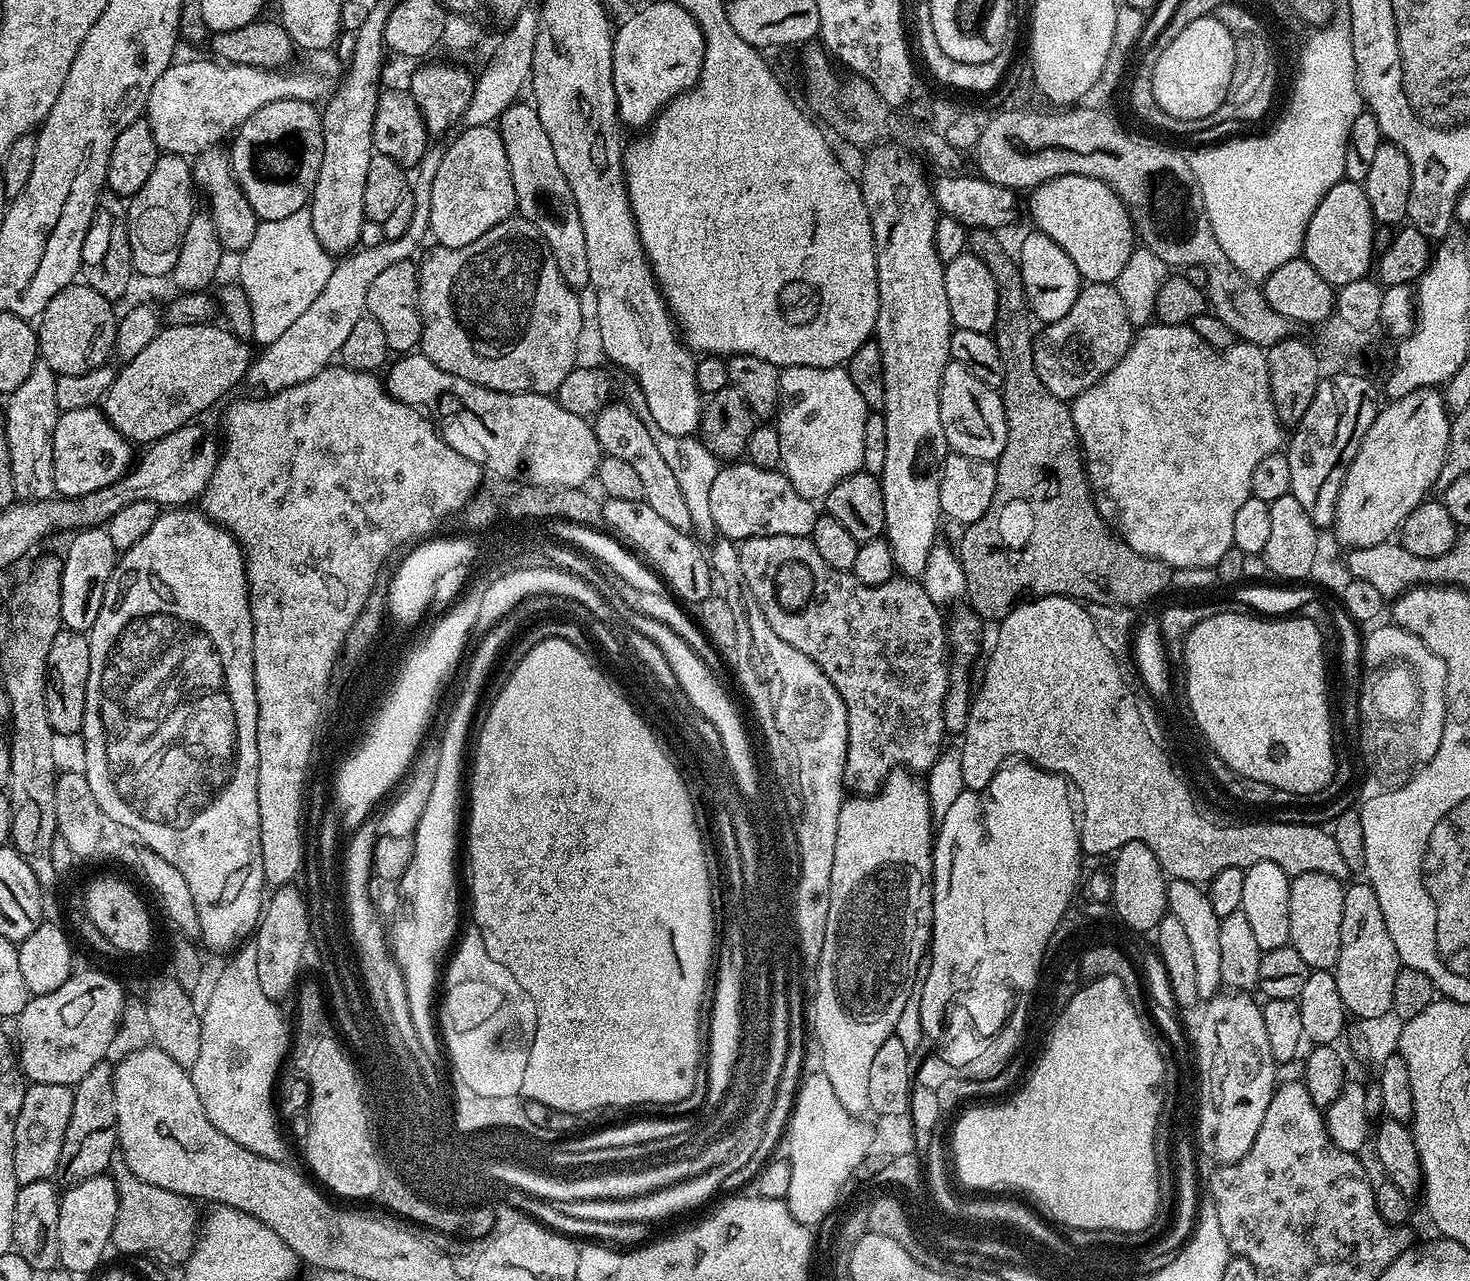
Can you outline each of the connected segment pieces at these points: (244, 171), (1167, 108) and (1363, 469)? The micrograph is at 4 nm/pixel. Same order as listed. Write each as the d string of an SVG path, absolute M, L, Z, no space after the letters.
M275 100L250 114L246 122L236 129L231 137L230 159L232 173L236 176L246 202L254 210L257 221L286 218L294 210L309 207L312 191L318 182L318 170L322 170L322 146L324 145L324 126L322 112L316 104L301 100Z
M1214 14L1195 19L1190 26L1182 30L1182 34L1178 35L1178 38L1174 38L1166 46L1166 50L1163 51L1154 68L1153 98L1155 107L1180 120L1206 118L1210 114L1214 114L1214 110L1218 110L1218 106L1222 106L1233 74L1234 38L1228 27Z
M1417 388L1408 395L1397 397L1385 409L1379 409L1370 430L1358 446L1358 454L1344 476L1344 484L1338 494L1334 533L1345 544L1345 549L1365 548L1383 544L1388 536L1399 529L1400 523L1410 515L1419 504L1424 503L1433 491L1438 474L1448 453L1448 439L1452 429L1450 412L1446 410L1439 389Z

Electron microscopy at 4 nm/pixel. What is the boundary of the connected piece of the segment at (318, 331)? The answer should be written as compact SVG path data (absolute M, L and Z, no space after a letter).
M429 146L422 154L420 163L414 165L406 180L407 195L414 202L413 217L410 218L408 231L401 238L383 240L374 247L355 249L339 259L334 265L330 278L326 280L321 294L318 294L305 311L274 342L268 344L253 359L248 367L245 381L262 394L280 392L292 385L308 381L316 373L331 365L339 355L342 344L347 335L354 330L354 325L366 312L366 292L374 278L382 274L386 267L397 262L412 260L418 253L424 238L428 238L431 228L430 222L430 195L433 194L434 178L438 178L438 166L444 157L444 148Z

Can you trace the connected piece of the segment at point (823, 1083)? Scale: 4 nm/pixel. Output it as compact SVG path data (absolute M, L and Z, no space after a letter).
M824 1071L811 1072L801 1079L796 1103L788 1117L786 1158L790 1162L790 1190L786 1203L792 1217L800 1216L799 1224L818 1226L835 1200L841 1181L864 1155L874 1132L863 1124L865 1121L861 1117L851 1116L842 1102L838 1102L834 1086L830 1086L830 1078L826 1078Z

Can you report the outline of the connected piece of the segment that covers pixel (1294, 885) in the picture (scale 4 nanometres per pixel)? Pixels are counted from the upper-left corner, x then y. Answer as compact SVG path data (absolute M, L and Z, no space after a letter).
M1311 872L1293 876L1290 880L1290 947L1298 950L1298 954L1313 970L1332 970L1338 962L1338 950L1342 946L1342 902L1345 885L1335 880L1330 874Z

